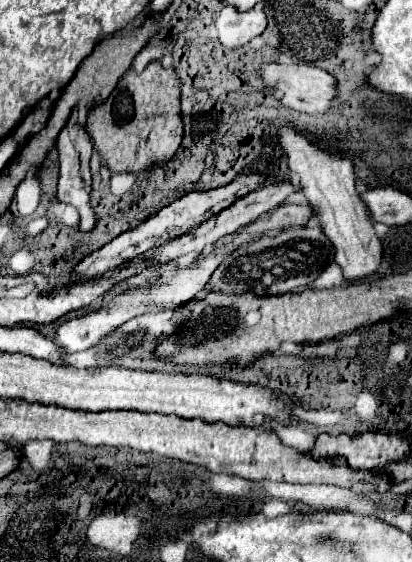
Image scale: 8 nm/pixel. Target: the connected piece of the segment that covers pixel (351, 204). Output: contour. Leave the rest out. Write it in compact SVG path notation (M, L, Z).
M289 124L279 126L279 144L287 154L289 180L294 185L303 186L303 194L315 208L323 232L335 246L335 262L341 266L345 282L355 282L373 276L381 264L383 246L375 234L373 218L355 188L351 160L315 146Z

